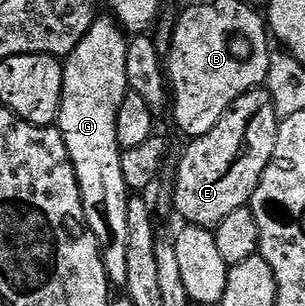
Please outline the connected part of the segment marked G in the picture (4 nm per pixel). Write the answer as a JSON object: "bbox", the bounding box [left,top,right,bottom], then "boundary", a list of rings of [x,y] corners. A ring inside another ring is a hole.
{"bbox":[58,17,130,288],"boundary":[[[98,17],[90,25],[86,37],[78,41],[78,45],[63,60],[64,80],[62,81],[62,101],[58,126],[62,133],[62,141],[66,141],[66,153],[70,153],[70,161],[74,165],[74,173],[78,177],[78,189],[82,197],[84,222],[94,233],[100,246],[102,261],[106,269],[106,277],[113,288],[126,288],[126,213],[130,192],[126,185],[126,177],[122,177],[122,149],[118,145],[118,109],[122,109],[122,101],[130,90],[126,77],[126,53],[129,36],[115,18]]]}

